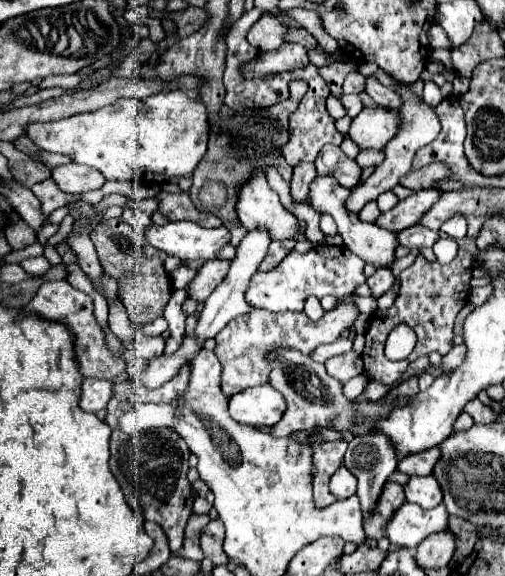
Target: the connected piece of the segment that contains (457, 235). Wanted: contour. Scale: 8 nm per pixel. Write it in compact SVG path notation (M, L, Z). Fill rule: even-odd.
M452 217L440 227L440 231L458 241L458 239L466 237L466 219L464 217Z

